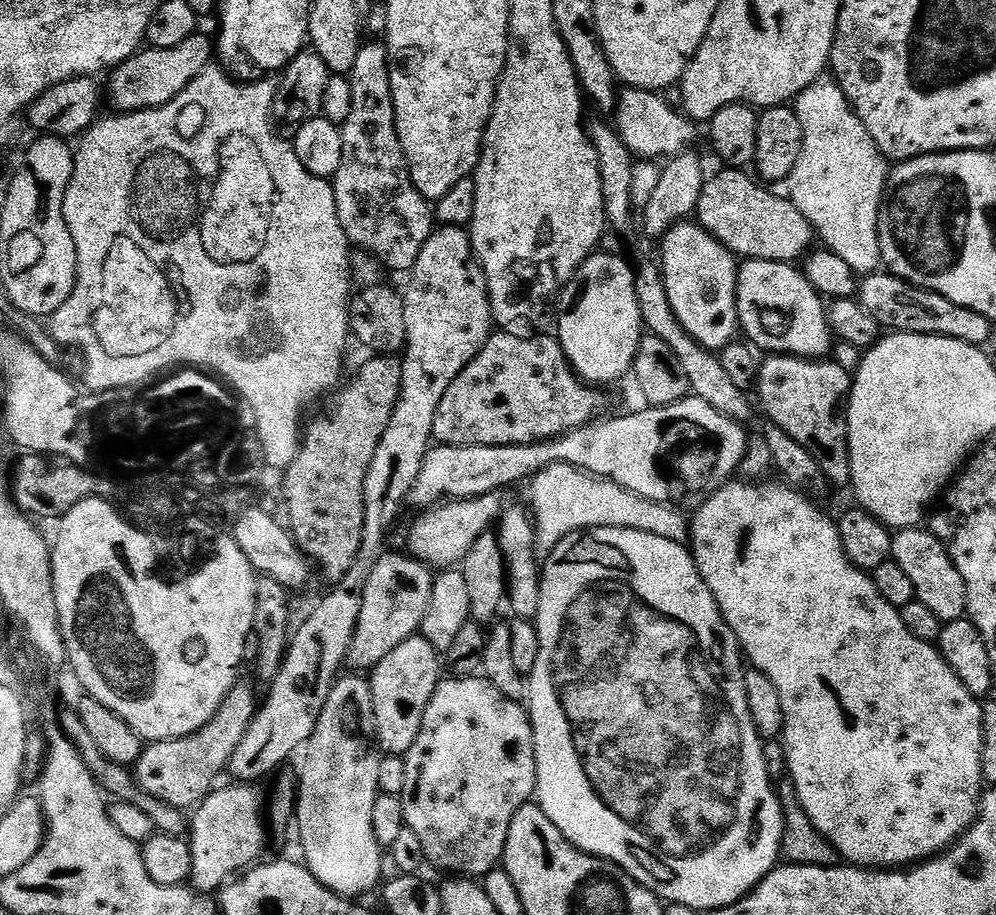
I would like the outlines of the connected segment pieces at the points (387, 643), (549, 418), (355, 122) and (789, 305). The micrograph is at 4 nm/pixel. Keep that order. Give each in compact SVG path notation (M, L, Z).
M385 554L378 566L370 570L370 578L362 594L362 614L358 616L358 626L348 647L346 664L349 669L375 668L386 654L390 654L390 650L402 646L402 642L421 631L431 602L434 572L429 565L411 555L403 555Z
M496 330L488 337L479 354L450 382L450 390L442 394L442 402L438 402L436 417L432 423L432 434L437 445L441 444L481 444L482 446L510 446L511 444L533 444L536 440L552 440L556 436L565 436L566 430L560 430L560 422L556 420L556 398L564 398L564 378L570 378L572 365L564 357L559 339L548 336L515 336L512 330Z
M361 43L358 58L350 73L350 118L340 129L342 134L342 166L338 166L332 188L336 191L336 213L338 222L346 234L349 245L361 248L376 256L386 267L398 272L409 273L415 266L422 246L434 231L434 212L430 201L418 194L408 173L408 163L402 150L402 142L396 129L394 98L390 90L390 70L388 69L388 45Z
M745 259L736 274L736 315L739 331L761 353L824 358L833 351L825 301L803 271L791 263Z

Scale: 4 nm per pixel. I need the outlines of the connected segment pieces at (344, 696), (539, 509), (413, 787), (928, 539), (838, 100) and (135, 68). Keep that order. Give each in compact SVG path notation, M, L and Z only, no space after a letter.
M348 674L343 678L337 679L336 683L332 685L332 692L328 696L326 706L322 710L322 714L318 718L318 726L314 730L314 734L308 739L306 751L304 756L304 769L299 769L298 772L298 803L296 806L295 819L300 820L300 844L304 847L303 863L314 874L314 878L318 878L318 882L322 882L322 886L326 886L330 891L337 892L339 896L347 896L349 898L364 898L368 891L379 885L380 880L380 855L382 849L378 838L374 838L374 802L380 792L378 786L378 766L382 759L381 753L378 751L377 745L374 743L373 732L376 727L374 722L374 702L372 701L372 686L367 679L364 680L363 675Z
M555 464L542 470L530 481L532 487L532 508L530 516L536 526L537 553L547 554L570 534L587 532L590 528L625 528L626 530L642 530L646 534L658 534L658 538L670 538L670 542L684 544L690 536L690 520L683 516L679 507L671 504L659 504L653 500L642 498L630 490L615 484L613 480L603 480L601 476L592 476L569 464Z
M483 675L461 676L459 678L441 679L440 685L430 698L430 706L426 706L426 714L422 718L422 730L418 730L418 738L414 746L410 746L406 762L406 790L402 797L404 802L404 822L407 828L414 830L414 835L422 841L422 850L426 850L426 858L431 867L441 868L444 872L452 872L456 878L483 878L503 861L506 838L510 834L510 822L514 814L523 804L529 803L536 795L536 747L532 733L532 718L523 703L506 698L498 686L494 686Z
M917 526L897 531L892 538L891 559L895 560L898 566L902 566L910 582L914 582L919 604L934 610L934 614L938 614L938 618L945 622L965 619L968 611L966 582L962 574L958 574L950 554L944 549L944 543L932 535L931 531L924 529L923 532L922 529L923 527Z
M825 74L810 82L796 97L794 109L802 126L802 152L787 178L786 195L802 210L827 251L838 254L857 275L872 275L882 264L878 218L889 161L862 126L835 76Z
M197 34L186 38L182 46L174 46L170 50L145 47L126 62L122 62L116 68L111 69L106 80L106 100L113 104L117 113L141 112L151 108L161 108L163 104L169 104L202 70L206 70L214 60L214 44L207 40L203 34Z

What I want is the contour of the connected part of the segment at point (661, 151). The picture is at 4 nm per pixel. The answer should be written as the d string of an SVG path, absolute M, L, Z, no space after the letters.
M624 86L619 89L614 127L633 157L644 162L660 162L665 158L679 156L681 152L689 151L696 140L697 125L683 111L669 104L661 93L647 92L641 88Z

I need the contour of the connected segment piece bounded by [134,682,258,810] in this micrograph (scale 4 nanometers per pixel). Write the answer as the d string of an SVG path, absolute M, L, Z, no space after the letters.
M238 682L230 690L226 702L222 702L216 717L206 726L202 726L202 730L198 730L186 738L158 740L149 743L145 747L144 753L140 755L140 760L134 766L134 775L139 791L145 792L146 795L153 795L154 798L160 799L176 809L188 810L199 805L200 801L209 796L213 789L217 787L218 781L216 779L220 775L222 777L225 775L230 758L234 758L234 750L238 750L238 742L242 742L250 722L256 716L257 707L258 696L256 700L255 690L244 682Z

